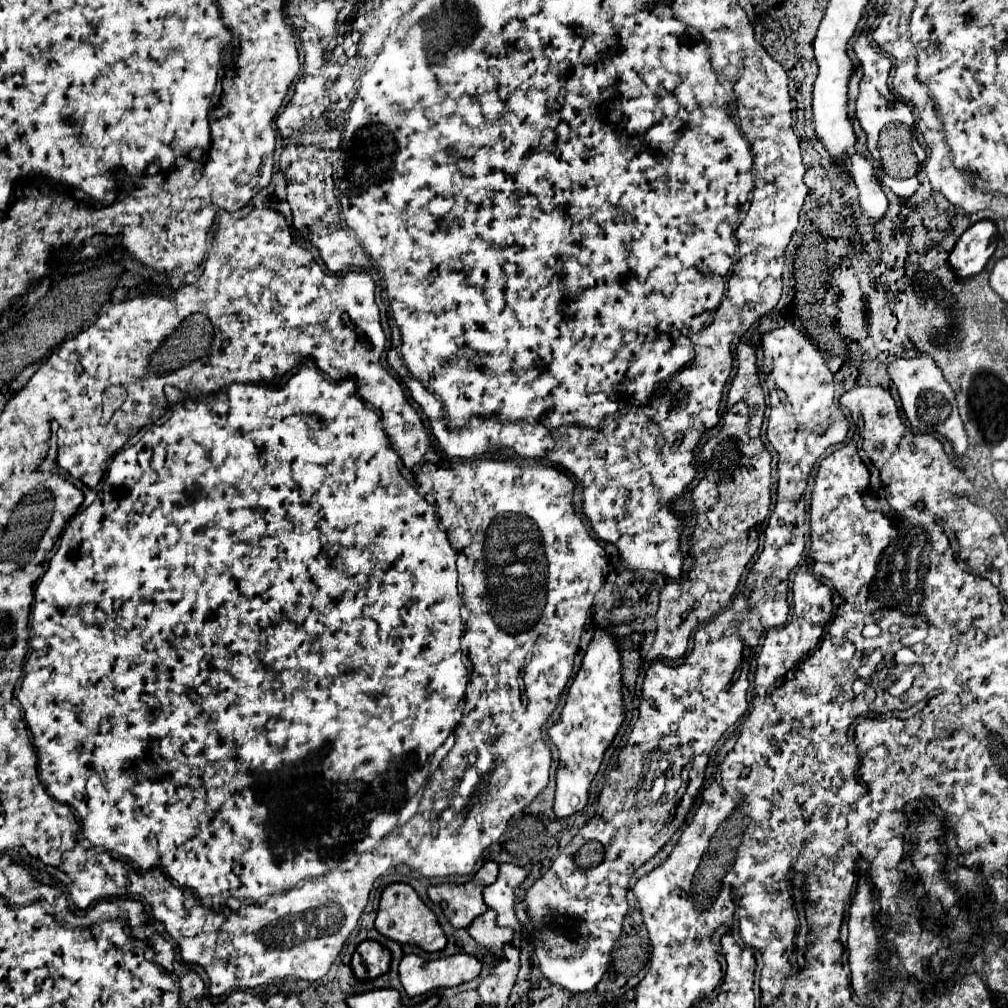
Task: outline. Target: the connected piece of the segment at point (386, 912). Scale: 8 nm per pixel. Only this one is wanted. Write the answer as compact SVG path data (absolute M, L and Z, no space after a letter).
M392 883L382 891L382 899L380 899L378 915L376 915L376 929L386 939L392 939L396 943L418 945L428 953L442 951L446 947L446 939L436 921L436 915L420 901L418 893L406 883Z

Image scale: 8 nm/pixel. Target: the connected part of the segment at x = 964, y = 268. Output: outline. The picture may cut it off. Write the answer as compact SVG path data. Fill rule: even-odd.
M978 221L968 227L952 249L948 263L954 275L968 279L978 275L996 249L996 225L992 221Z

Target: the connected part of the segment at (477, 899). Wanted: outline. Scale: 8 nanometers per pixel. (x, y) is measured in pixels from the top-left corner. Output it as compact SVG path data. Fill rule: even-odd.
M490 861L484 863L482 869L468 883L434 885L428 889L428 897L432 903L442 907L446 919L454 929L464 929L488 909L482 901L482 891L486 885L494 883L496 877L498 877L498 865Z

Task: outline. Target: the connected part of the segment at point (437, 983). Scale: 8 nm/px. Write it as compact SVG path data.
M404 955L398 973L404 991L410 997L422 995L438 987L458 987L472 981L480 973L480 961L472 955L452 955L438 961L424 961L418 955Z

